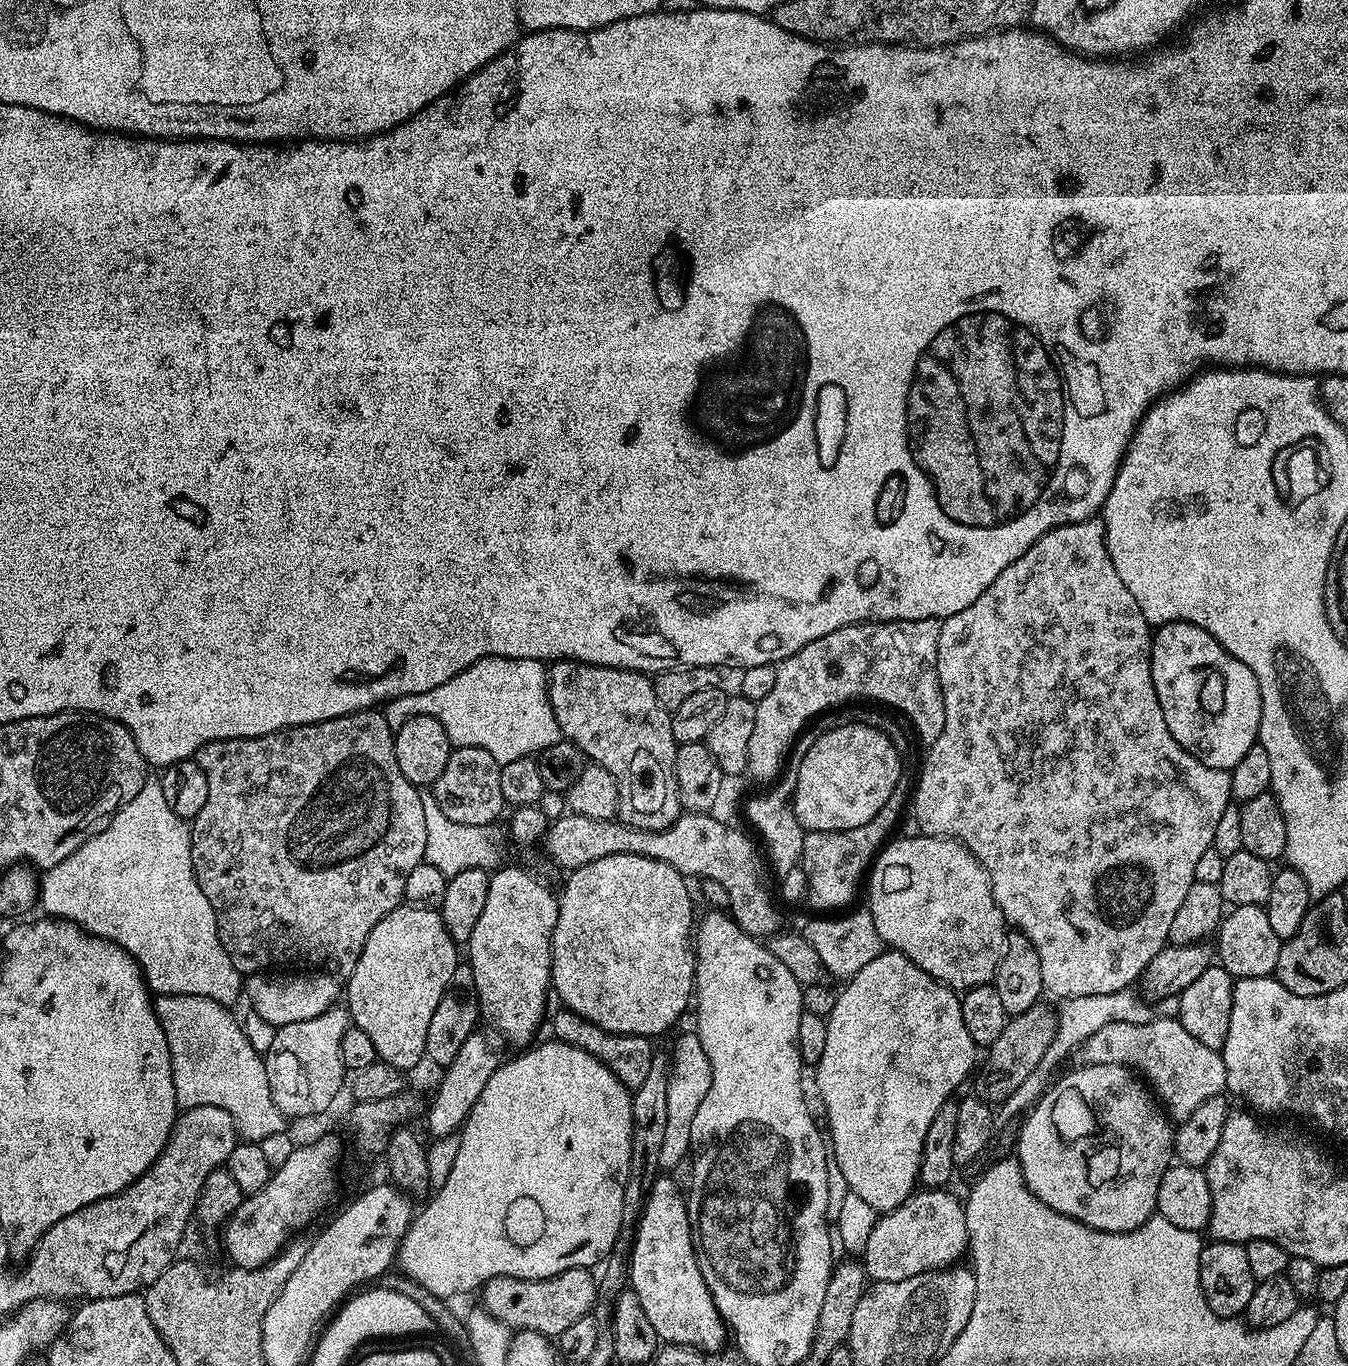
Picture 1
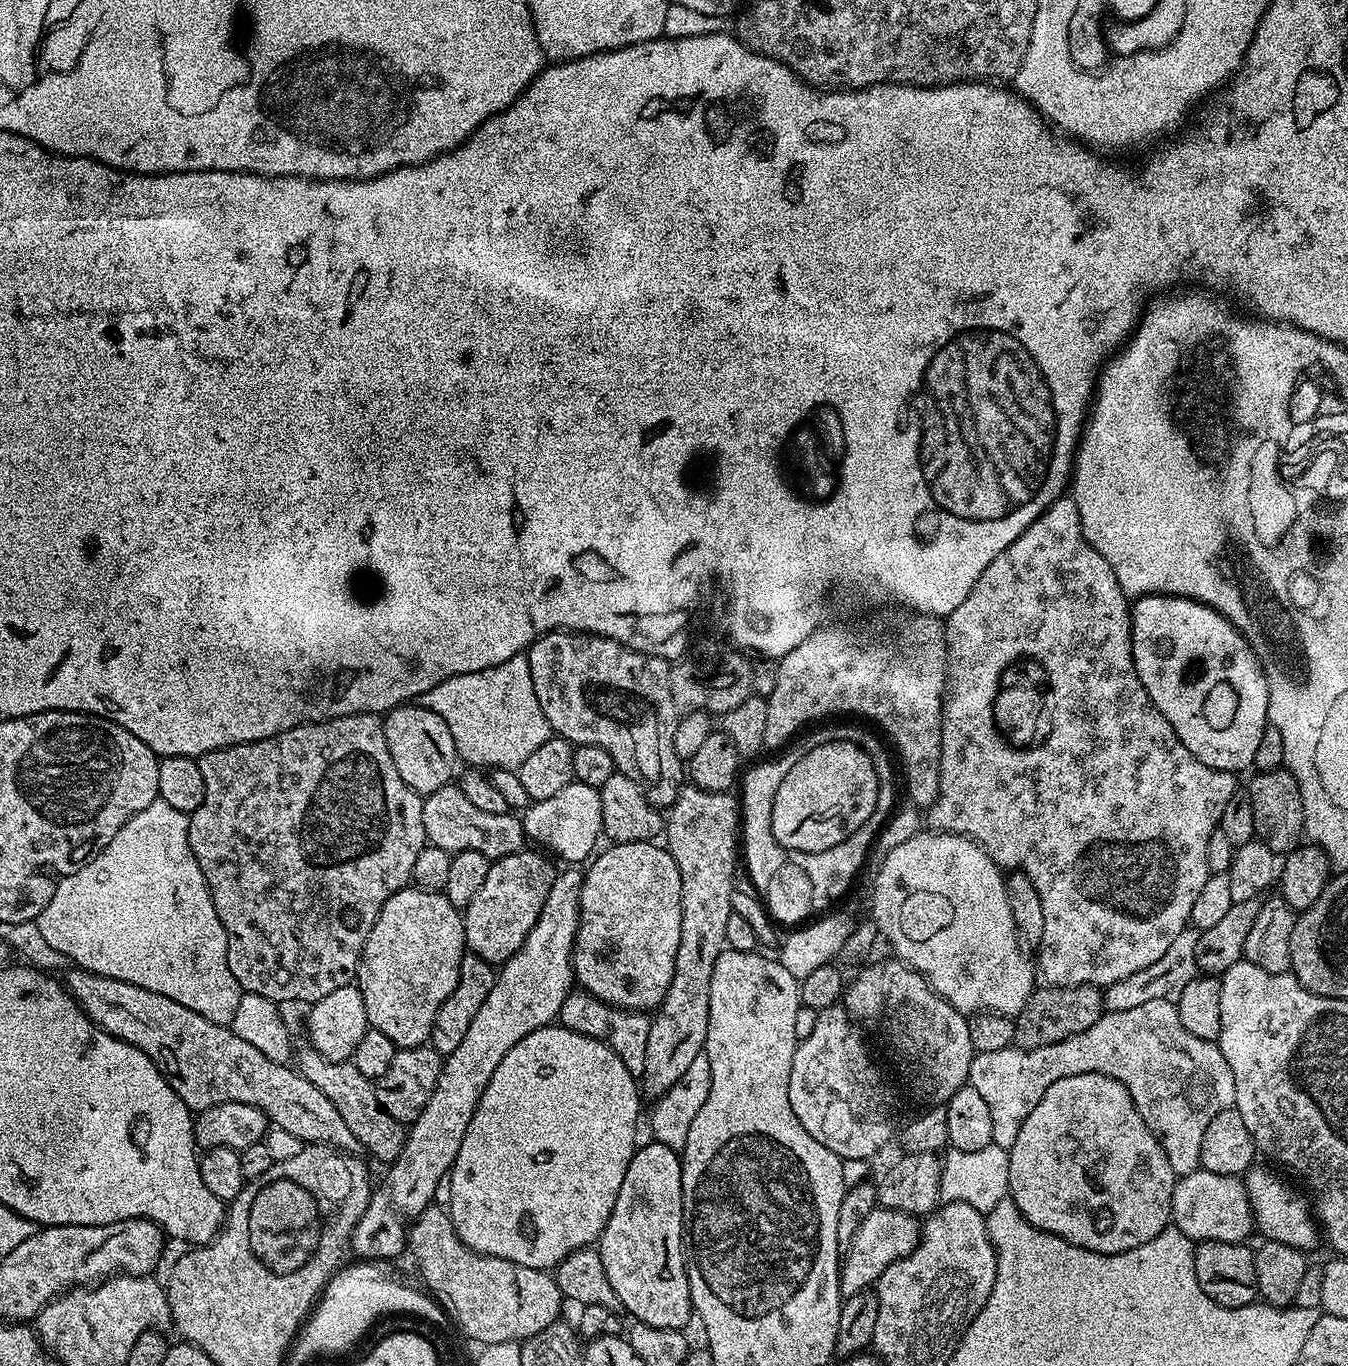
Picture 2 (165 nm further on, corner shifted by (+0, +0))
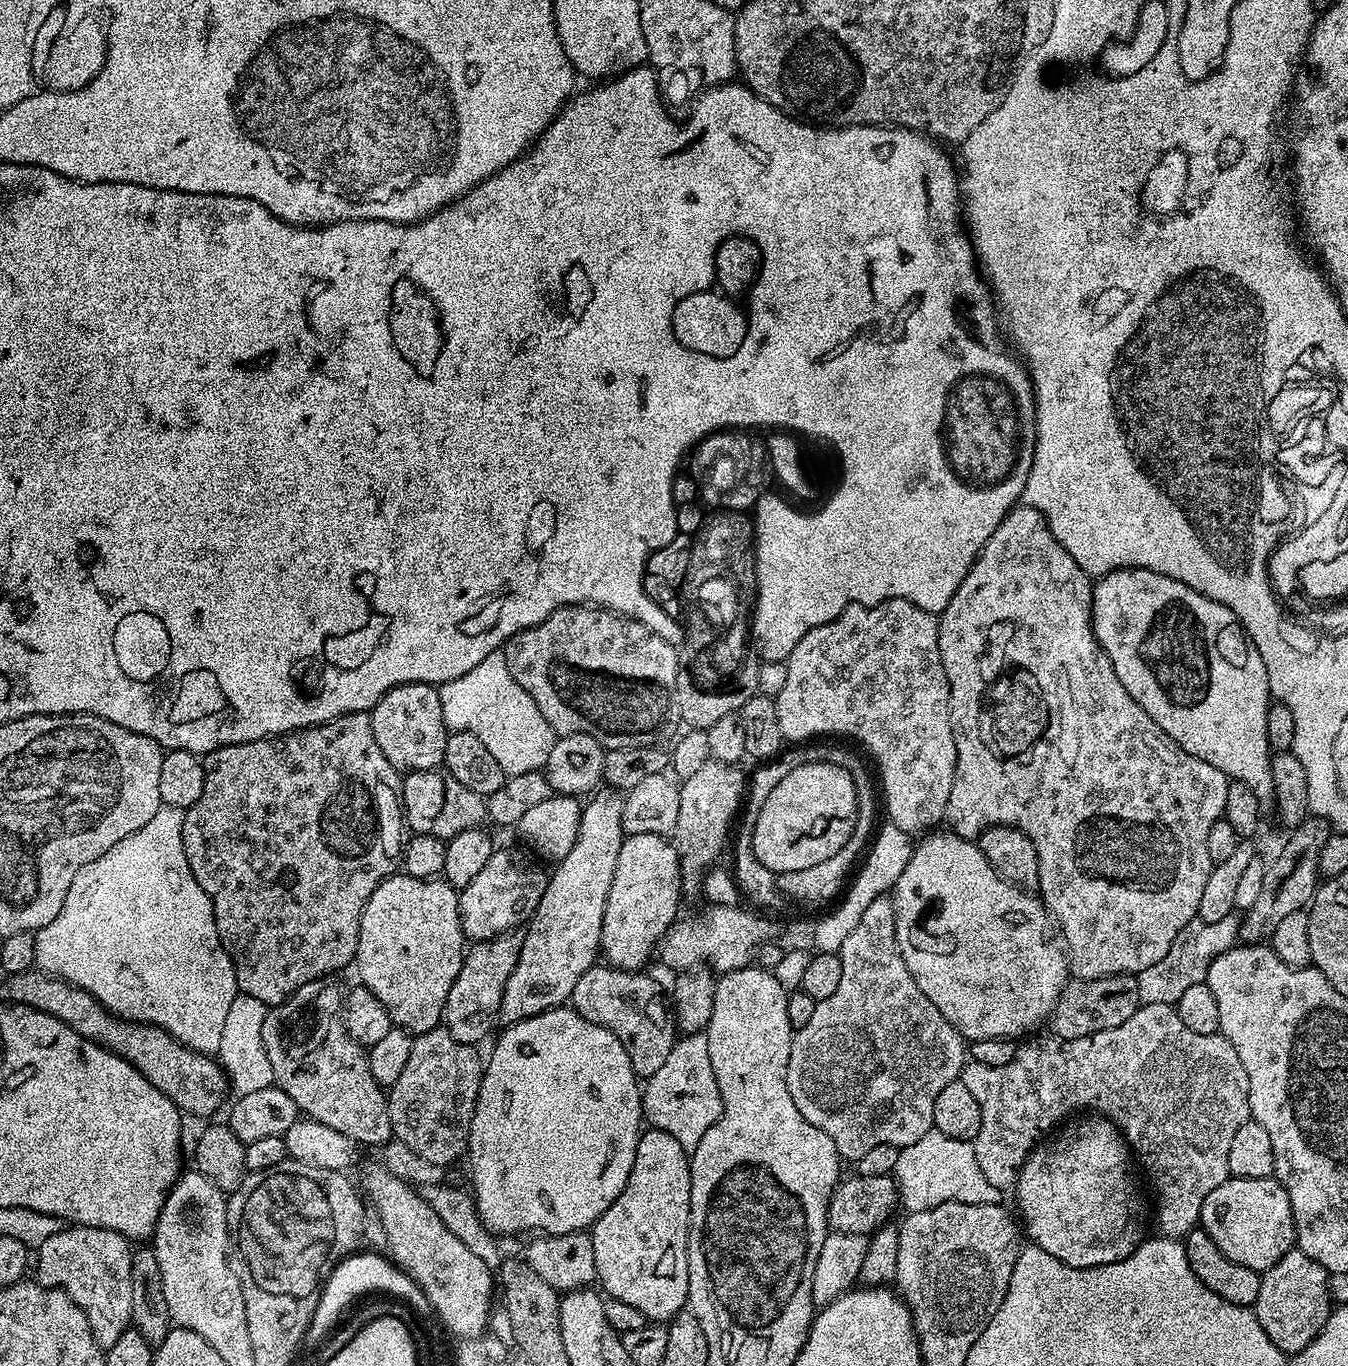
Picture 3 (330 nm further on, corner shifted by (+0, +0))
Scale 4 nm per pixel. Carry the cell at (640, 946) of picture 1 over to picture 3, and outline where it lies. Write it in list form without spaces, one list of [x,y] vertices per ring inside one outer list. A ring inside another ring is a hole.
[[[658,834],[625,835],[622,850],[618,850],[618,866],[614,866],[614,882],[610,882],[610,894],[606,894],[606,914],[602,914],[603,959],[614,968],[641,971],[681,915],[680,900],[680,858],[675,843]]]

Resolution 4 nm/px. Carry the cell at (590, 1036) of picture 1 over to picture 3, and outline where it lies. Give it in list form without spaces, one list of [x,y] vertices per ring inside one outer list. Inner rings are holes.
[[[597,962],[590,970],[586,970],[586,974],[582,974],[582,978],[578,978],[570,1001],[572,1011],[586,1018],[586,1022],[594,1022],[610,1030],[610,1034],[614,1034],[614,1038],[622,1042],[622,1050],[626,1050],[630,1066],[640,1078],[653,1076],[666,1063],[666,1058],[678,1039],[676,1014],[670,1003],[669,993],[654,977],[647,976],[646,973],[644,970],[627,972],[621,968],[611,967],[607,963]]]

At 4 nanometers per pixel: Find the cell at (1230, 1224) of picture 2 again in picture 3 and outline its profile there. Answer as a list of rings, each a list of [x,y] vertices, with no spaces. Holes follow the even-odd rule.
[[[1272,1176],[1266,1178],[1230,1178],[1222,1182],[1215,1190],[1210,1190],[1200,1207],[1199,1227],[1203,1228],[1218,1245],[1218,1250],[1230,1258],[1230,1262],[1238,1262],[1238,1266],[1250,1266],[1250,1270],[1263,1274],[1267,1268],[1274,1266],[1282,1254],[1286,1254],[1296,1242],[1294,1214],[1290,1210],[1290,1198],[1286,1190]]]

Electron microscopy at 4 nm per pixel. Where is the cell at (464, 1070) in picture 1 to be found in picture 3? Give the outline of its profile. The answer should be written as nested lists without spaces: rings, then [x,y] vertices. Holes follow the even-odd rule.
[[[616,790],[603,791],[597,791],[587,801],[589,804],[581,807],[574,850],[559,860],[553,867],[556,869],[551,869],[546,894],[542,894],[538,910],[534,910],[526,925],[518,962],[502,994],[498,1017],[501,1025],[517,1024],[519,1020],[567,1005],[578,978],[597,963],[606,894],[610,894],[614,866],[618,866],[618,850],[622,850],[626,835],[622,826],[624,796]]]

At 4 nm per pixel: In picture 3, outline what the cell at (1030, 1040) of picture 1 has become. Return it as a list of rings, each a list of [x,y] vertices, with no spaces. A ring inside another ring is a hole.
[[[1123,972],[1093,980],[1072,978],[1065,984],[1058,1002],[1052,1007],[1050,1032],[1057,1040],[1086,1038],[1090,1034],[1098,1034],[1102,1030],[1114,1030],[1114,1026],[1122,1026],[1122,1022],[1126,1022],[1126,1018],[1130,1018],[1141,1007],[1135,975]]]

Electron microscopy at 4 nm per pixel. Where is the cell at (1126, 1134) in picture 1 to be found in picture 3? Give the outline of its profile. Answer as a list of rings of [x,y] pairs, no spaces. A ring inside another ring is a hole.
[[[1099,1114],[1087,1118],[1089,1120],[1080,1120],[1073,1128],[1065,1127],[1061,1136],[1053,1135],[1048,1138],[1053,1140],[1045,1139],[1033,1148],[1028,1161],[1018,1170],[1014,1185],[1016,1200],[1020,1203],[1018,1216],[1027,1239],[1046,1250],[1046,1254],[1054,1254],[1054,1258],[1075,1268],[1093,1268],[1118,1262],[1131,1254],[1146,1236],[1144,1196],[1132,1177],[1134,1156],[1130,1145],[1112,1121]]]

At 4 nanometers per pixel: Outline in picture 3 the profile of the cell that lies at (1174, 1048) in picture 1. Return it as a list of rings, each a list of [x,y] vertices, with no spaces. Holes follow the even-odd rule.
[[[1146,1004],[1143,1005],[1134,1015],[1130,1018],[1126,1018],[1126,1022],[1122,1022],[1122,1026],[1114,1026],[1114,1030],[1102,1030],[1098,1034],[1090,1034],[1086,1038],[1074,1038],[1073,1040],[1057,1040],[1055,1036],[1051,1034],[1045,1034],[1045,1036],[1040,1036],[1037,1040],[1028,1040],[1025,1039],[1023,1043],[1019,1045],[1014,1054],[1014,1058],[1010,1058],[1010,1062],[1006,1062],[1006,1066],[982,1066],[982,1062],[977,1060],[972,1060],[971,1062],[965,1063],[963,1072],[960,1073],[959,1080],[962,1081],[964,1085],[967,1086],[970,1090],[970,1094],[974,1094],[974,1099],[978,1101],[978,1106],[982,1110],[982,1126],[978,1130],[974,1141],[974,1147],[976,1150],[976,1157],[978,1158],[978,1166],[982,1170],[982,1174],[986,1174],[986,1179],[994,1185],[995,1188],[1001,1190],[1011,1189],[1015,1185],[1016,1178],[1018,1175],[1018,1170],[1028,1161],[1028,1155],[1032,1153],[1033,1148],[1037,1147],[1038,1141],[1041,1139],[1040,1132],[1051,1133],[1053,1131],[1052,1124],[1063,1125],[1071,1112],[1080,1112],[1083,1108],[1089,1108],[1087,1111],[1092,1114],[1099,1114],[1104,1117],[1106,1120],[1112,1121],[1117,1128],[1120,1129],[1124,1134],[1125,1140],[1128,1141],[1131,1151],[1135,1153],[1138,1157],[1139,1163],[1140,1160],[1142,1163],[1148,1167],[1148,1180],[1152,1183],[1152,1188],[1157,1192],[1160,1197],[1157,1198],[1156,1204],[1156,1224],[1160,1229],[1158,1229],[1159,1235],[1161,1236],[1170,1236],[1173,1238],[1183,1238],[1192,1231],[1193,1228],[1197,1227],[1200,1223],[1200,1207],[1202,1202],[1206,1198],[1206,1194],[1210,1194],[1210,1190],[1215,1190],[1218,1186],[1222,1186],[1222,1182],[1226,1182],[1230,1179],[1230,1173],[1228,1171],[1228,1159],[1230,1158],[1230,1146],[1234,1142],[1234,1134],[1238,1134],[1238,1126],[1242,1126],[1247,1122],[1251,1115],[1252,1111],[1250,1110],[1250,1086],[1248,1085],[1248,1079],[1246,1078],[1246,1066],[1242,1066],[1242,1058],[1238,1058],[1238,1050],[1234,1050],[1234,1046],[1230,1046],[1230,1042],[1226,1039],[1225,1036],[1219,1034],[1211,1036],[1210,1034],[1194,1034],[1194,1030],[1189,1030],[1184,1023],[1182,1023],[1182,1018],[1178,1018],[1175,1007],[1171,1004]]]

